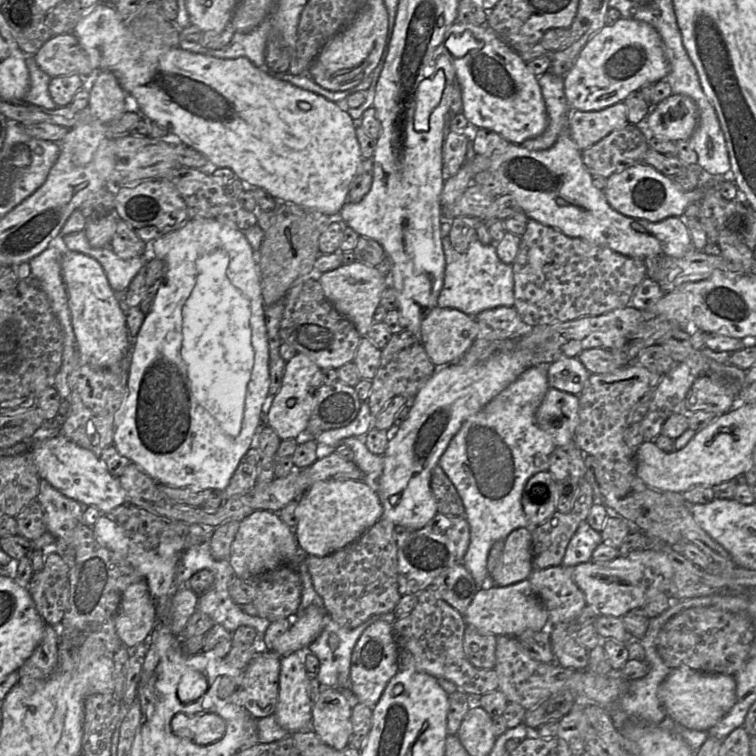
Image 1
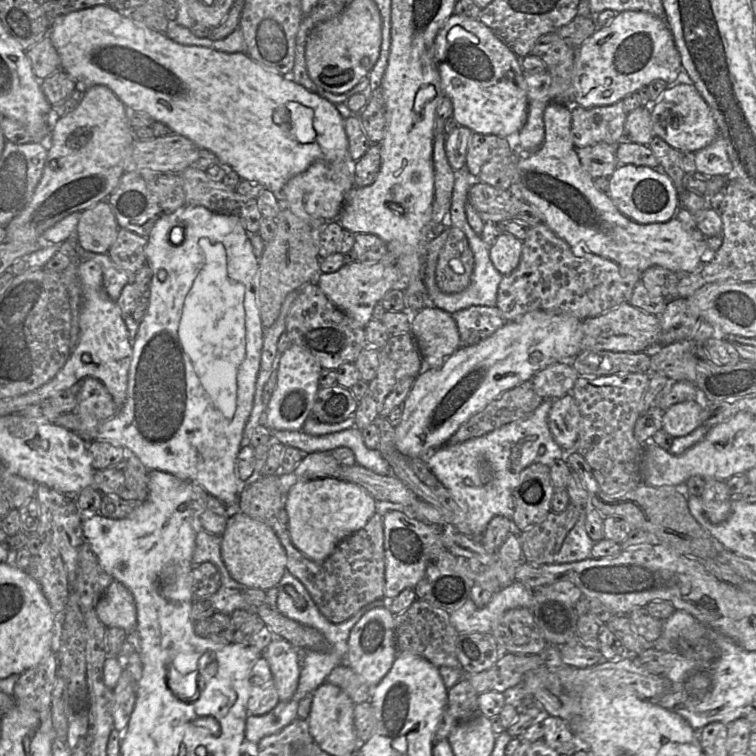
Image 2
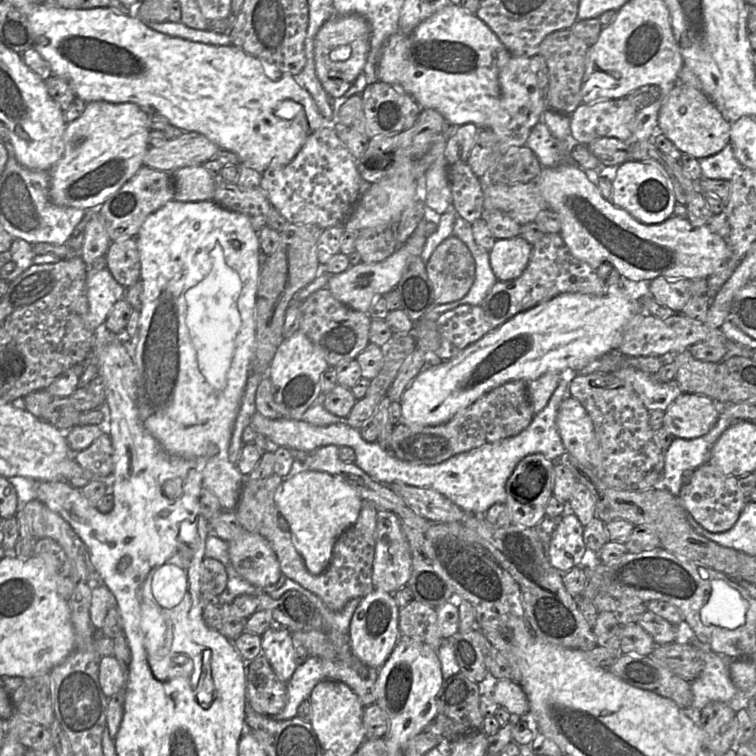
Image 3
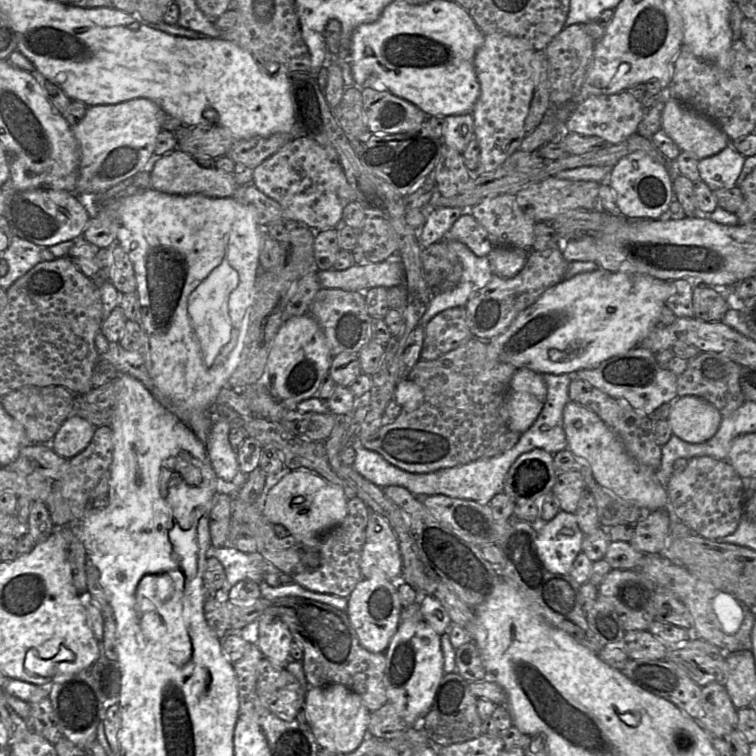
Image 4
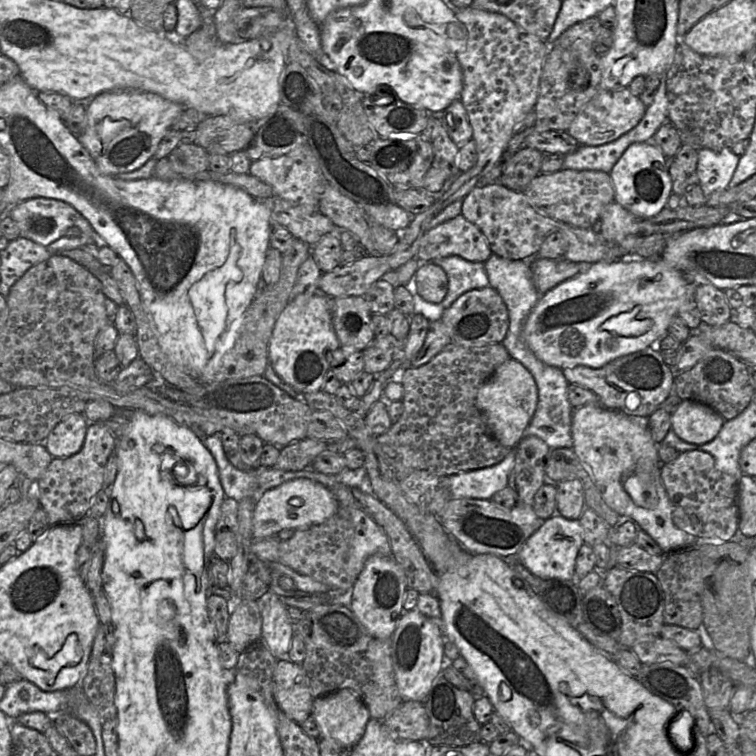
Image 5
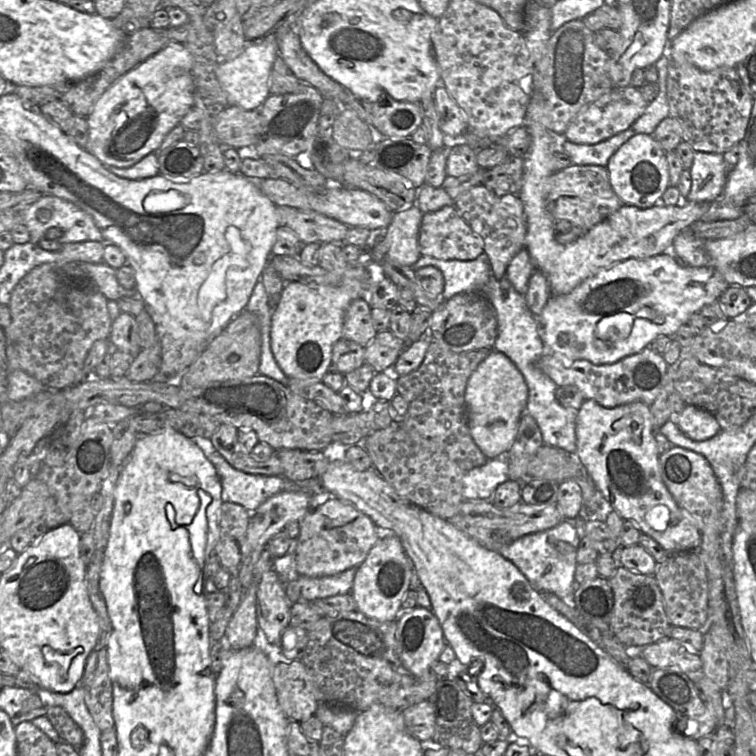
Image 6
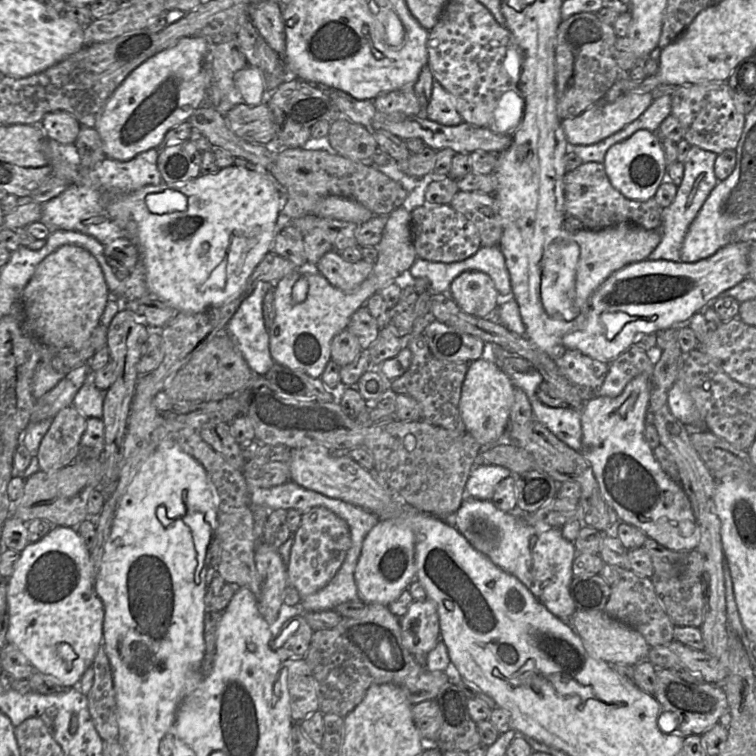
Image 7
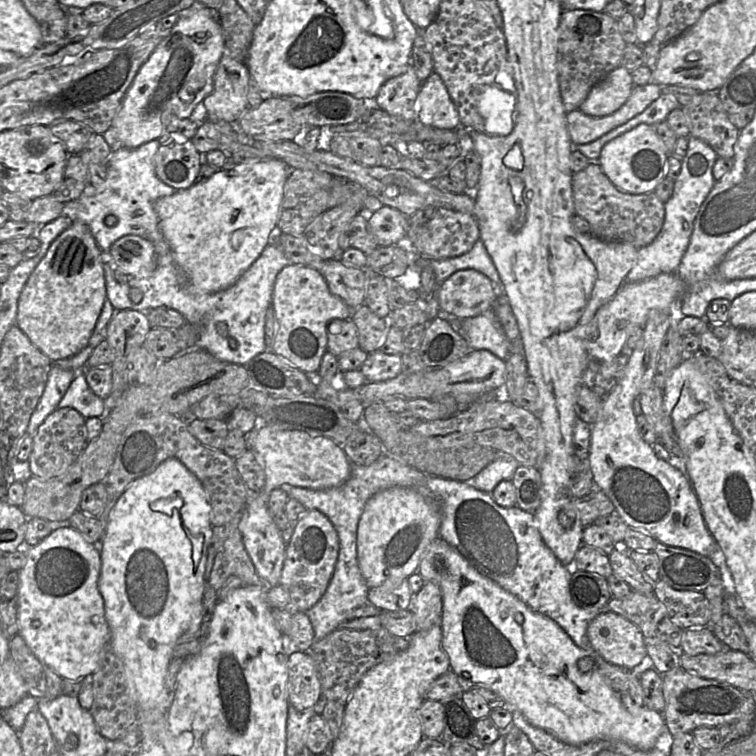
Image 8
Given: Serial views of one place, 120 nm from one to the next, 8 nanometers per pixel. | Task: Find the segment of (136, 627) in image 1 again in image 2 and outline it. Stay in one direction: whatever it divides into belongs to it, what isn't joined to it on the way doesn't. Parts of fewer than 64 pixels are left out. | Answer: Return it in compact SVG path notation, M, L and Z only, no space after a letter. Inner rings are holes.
M113 581L96 605L96 614L106 627L118 627L130 633L136 630L137 611L132 593Z

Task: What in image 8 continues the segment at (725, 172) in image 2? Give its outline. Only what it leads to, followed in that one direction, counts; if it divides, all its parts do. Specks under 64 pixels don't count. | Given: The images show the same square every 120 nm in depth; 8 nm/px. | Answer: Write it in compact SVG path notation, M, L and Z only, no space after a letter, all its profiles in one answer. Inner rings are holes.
M693 136L688 138L688 150L682 159L682 168L675 180L673 194L665 203L662 229L652 243L638 249L637 262L627 274L625 282L638 282L662 273L676 273L688 248L701 205L716 183L713 167L718 158L717 153L706 142Z

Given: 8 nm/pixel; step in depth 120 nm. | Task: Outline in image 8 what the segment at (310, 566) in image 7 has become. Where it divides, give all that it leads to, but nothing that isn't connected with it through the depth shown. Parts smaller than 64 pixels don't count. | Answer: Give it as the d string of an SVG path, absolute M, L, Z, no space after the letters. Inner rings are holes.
M309 510L297 521L294 534L286 548L280 584L290 595L294 611L306 612L324 595L339 556L338 533L332 522L318 510Z

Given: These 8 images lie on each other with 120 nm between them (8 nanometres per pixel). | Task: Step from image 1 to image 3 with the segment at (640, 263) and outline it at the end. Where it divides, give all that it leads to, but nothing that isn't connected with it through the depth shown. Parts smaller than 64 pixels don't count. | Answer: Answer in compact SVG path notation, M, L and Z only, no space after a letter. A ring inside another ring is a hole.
M547 232L532 245L532 253L524 272L514 280L498 280L480 304L480 308L494 330L516 314L563 293L581 293L597 297L613 295L641 301L649 295L649 282L631 281L609 263L593 268L572 255L559 233Z

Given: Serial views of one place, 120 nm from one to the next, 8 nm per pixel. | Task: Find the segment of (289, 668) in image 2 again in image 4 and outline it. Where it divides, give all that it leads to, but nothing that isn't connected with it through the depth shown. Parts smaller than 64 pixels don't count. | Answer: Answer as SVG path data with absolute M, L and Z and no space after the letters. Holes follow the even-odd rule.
M281 620L257 622L257 646L263 656L278 665L285 666L290 660L292 634Z

